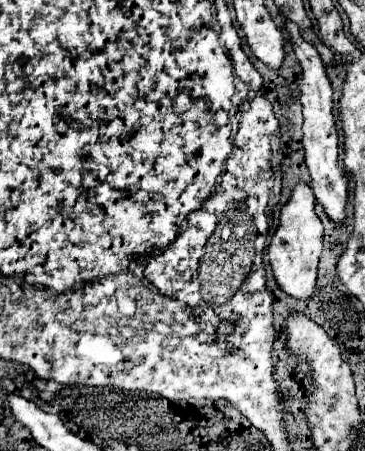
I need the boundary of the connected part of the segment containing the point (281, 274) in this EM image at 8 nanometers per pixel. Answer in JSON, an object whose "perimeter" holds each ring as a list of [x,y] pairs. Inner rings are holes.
{"perimeter":[[[298,184],[292,190],[290,202],[282,208],[278,230],[270,236],[270,266],[274,272],[274,280],[288,296],[298,300],[310,300],[316,292],[318,280],[318,260],[324,250],[322,244],[322,222],[314,212],[316,198],[308,184]]]}

